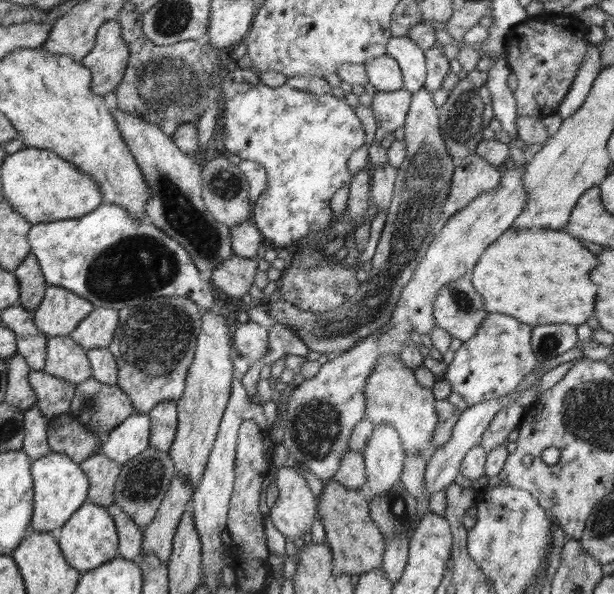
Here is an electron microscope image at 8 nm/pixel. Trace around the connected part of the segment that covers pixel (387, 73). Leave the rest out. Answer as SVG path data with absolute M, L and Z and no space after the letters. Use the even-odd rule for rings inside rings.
M388 54L368 60L366 68L368 81L378 92L392 92L404 89L404 78L399 65Z

